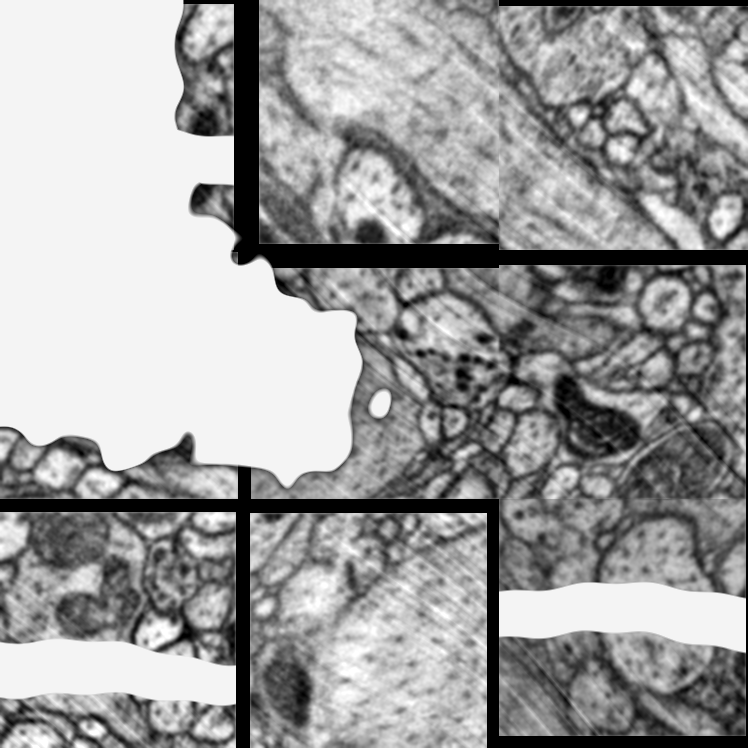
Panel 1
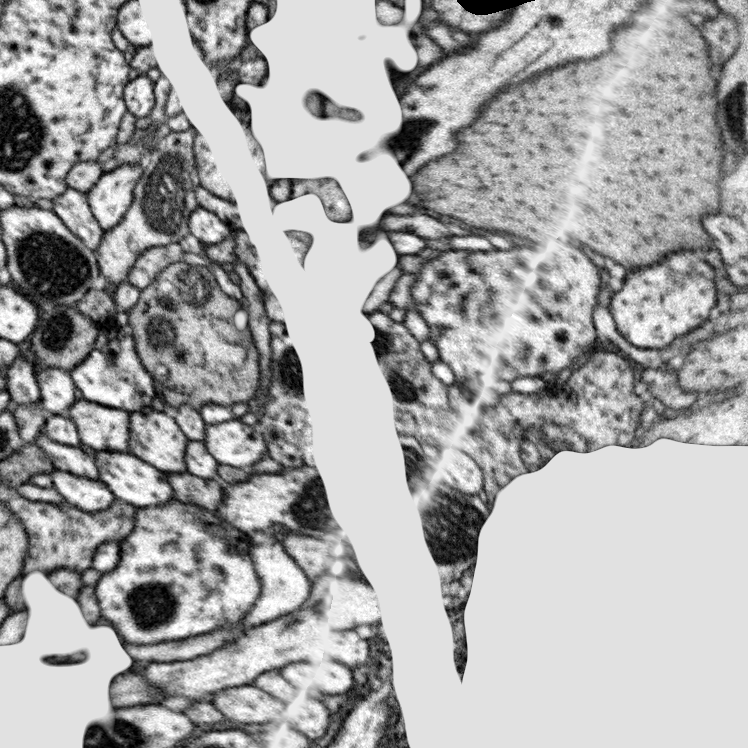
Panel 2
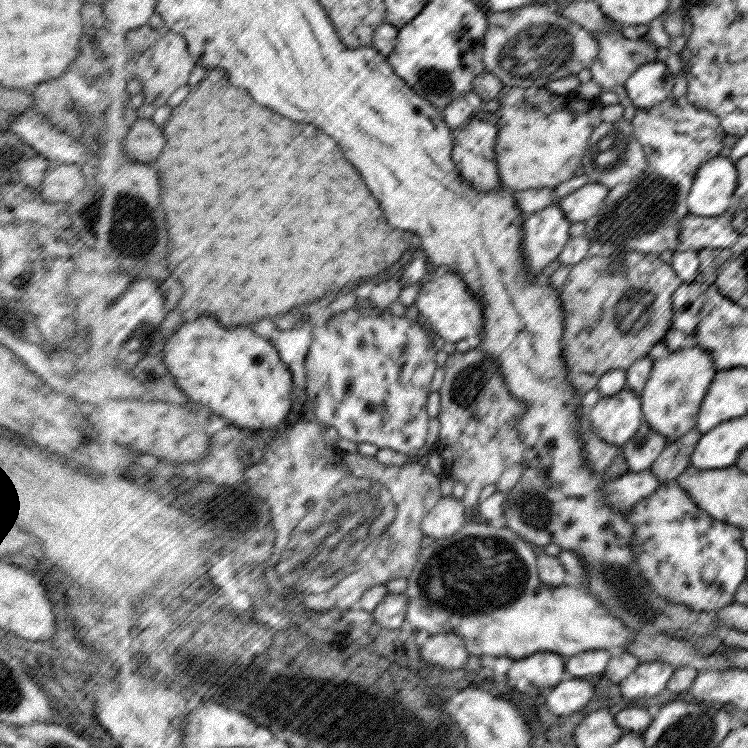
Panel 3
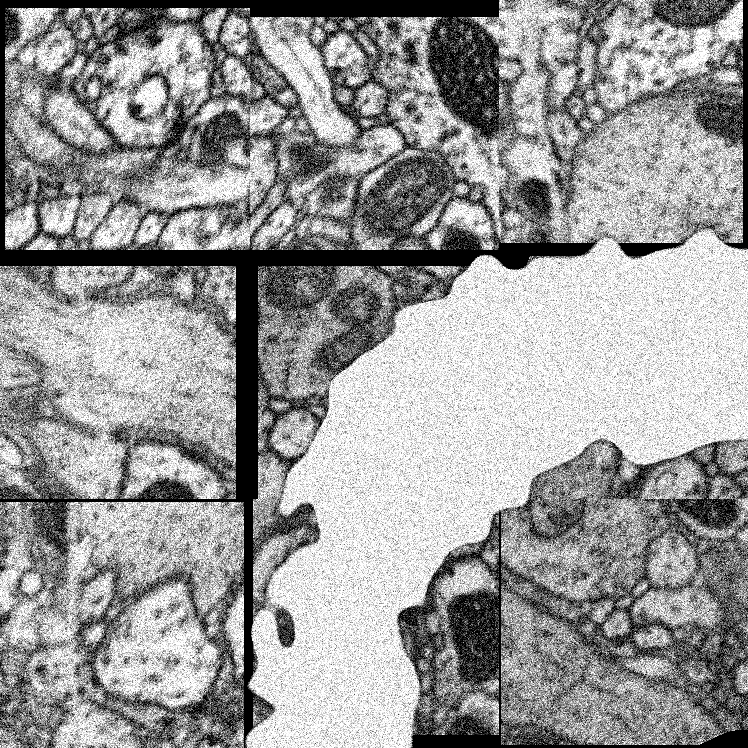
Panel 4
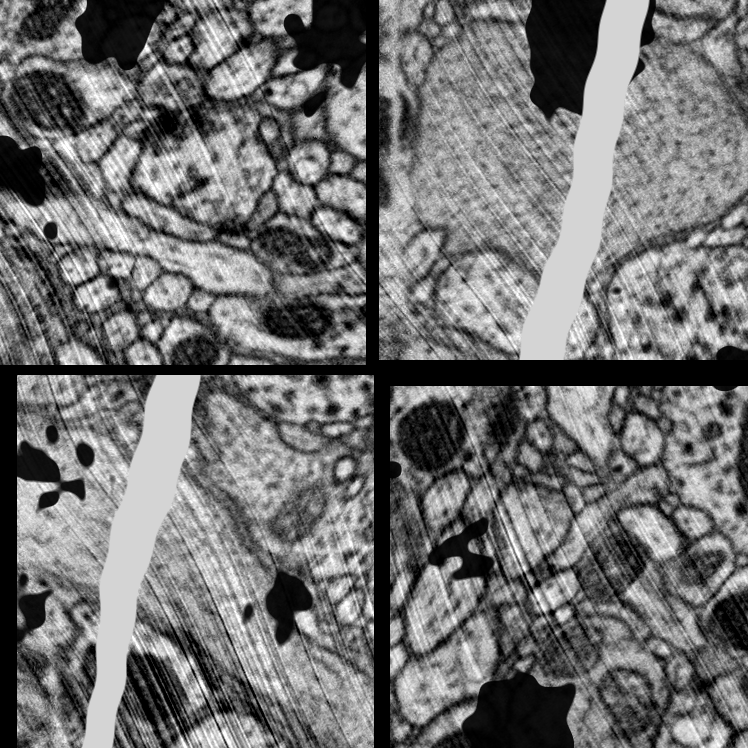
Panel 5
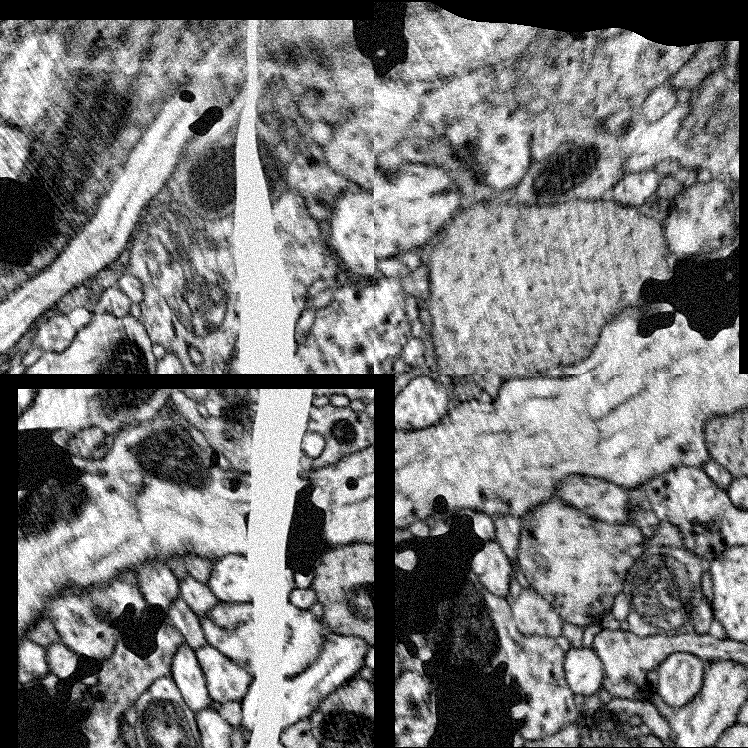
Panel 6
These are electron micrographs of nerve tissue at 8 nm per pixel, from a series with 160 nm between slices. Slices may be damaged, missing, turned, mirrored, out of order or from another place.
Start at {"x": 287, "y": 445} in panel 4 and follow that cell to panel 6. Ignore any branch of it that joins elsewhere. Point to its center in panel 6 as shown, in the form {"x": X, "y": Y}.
{"x": 237, "y": 579}

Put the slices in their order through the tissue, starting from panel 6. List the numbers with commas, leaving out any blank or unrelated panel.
6, 3, 2, 5, 4, 1

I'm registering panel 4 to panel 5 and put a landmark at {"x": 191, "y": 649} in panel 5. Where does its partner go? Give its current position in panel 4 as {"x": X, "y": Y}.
{"x": 214, "y": 453}

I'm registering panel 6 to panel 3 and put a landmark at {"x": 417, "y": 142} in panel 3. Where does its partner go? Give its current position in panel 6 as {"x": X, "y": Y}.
{"x": 598, "y": 451}

